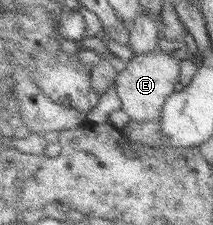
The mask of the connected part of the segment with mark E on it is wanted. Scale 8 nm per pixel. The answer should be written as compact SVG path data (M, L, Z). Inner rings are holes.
M153 51L147 55L136 55L126 63L126 68L116 77L116 91L121 99L121 110L135 121L152 121L162 119L165 102L179 88L181 61L169 52Z

